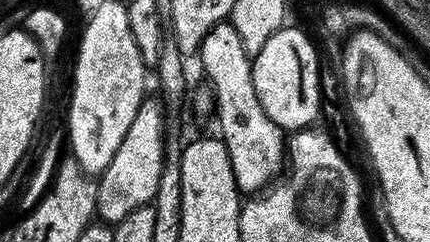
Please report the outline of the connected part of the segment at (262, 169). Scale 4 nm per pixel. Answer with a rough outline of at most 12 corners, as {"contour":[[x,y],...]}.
{"contour":[[229,21],[199,48],[237,190],[282,174],[283,128],[255,97]]}

